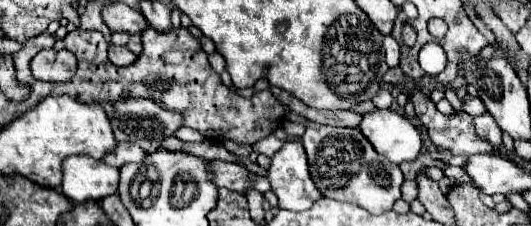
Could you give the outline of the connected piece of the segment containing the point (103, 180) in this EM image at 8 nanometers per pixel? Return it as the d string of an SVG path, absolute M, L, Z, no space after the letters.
M72 155L62 165L62 195L74 205L86 201L100 201L114 195L120 181L120 171L112 169L104 161L96 161L88 155Z

